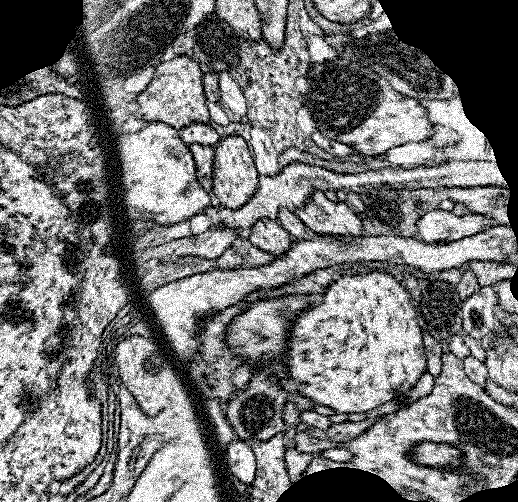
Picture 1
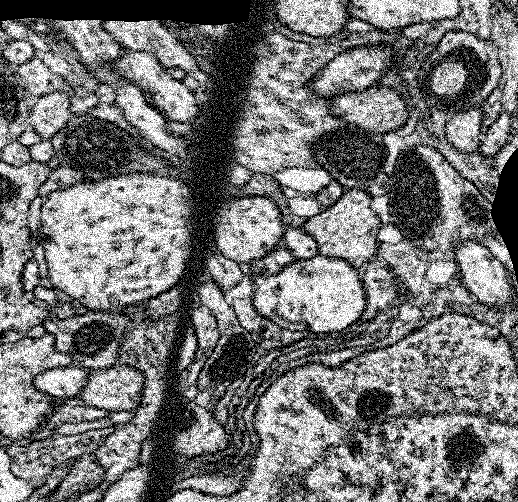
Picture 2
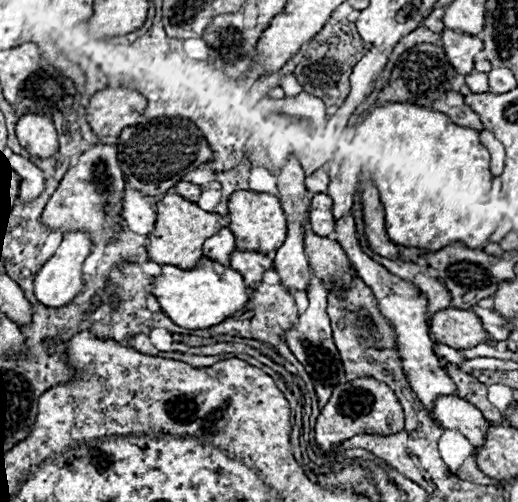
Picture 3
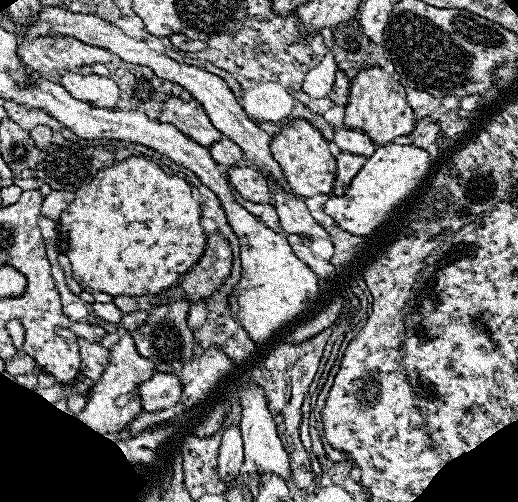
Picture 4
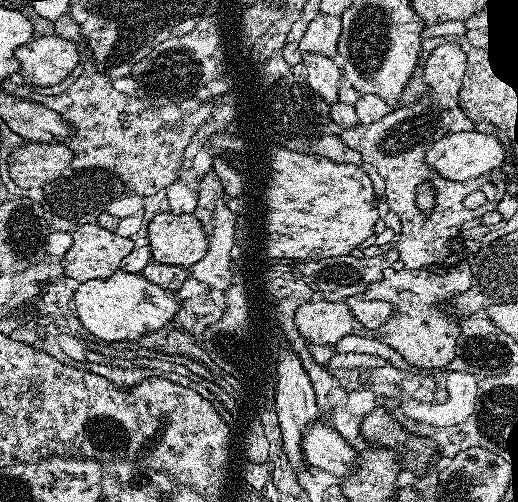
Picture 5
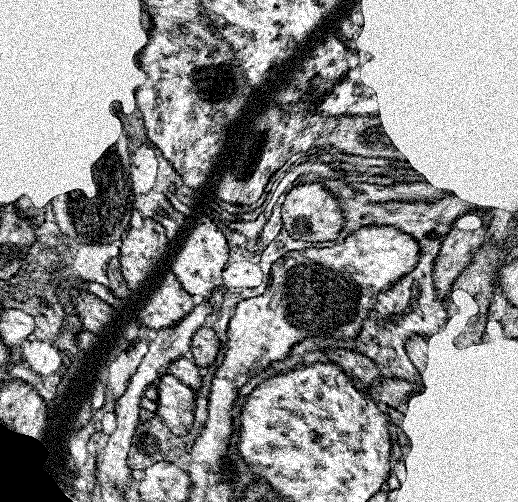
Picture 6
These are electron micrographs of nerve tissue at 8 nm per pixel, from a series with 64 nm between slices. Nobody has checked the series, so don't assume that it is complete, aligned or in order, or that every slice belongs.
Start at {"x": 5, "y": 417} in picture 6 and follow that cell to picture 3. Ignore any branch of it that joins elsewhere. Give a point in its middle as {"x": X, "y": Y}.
{"x": 119, "y": 11}

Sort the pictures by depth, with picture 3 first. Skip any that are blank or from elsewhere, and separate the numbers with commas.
3, 5, 2, 1, 4, 6

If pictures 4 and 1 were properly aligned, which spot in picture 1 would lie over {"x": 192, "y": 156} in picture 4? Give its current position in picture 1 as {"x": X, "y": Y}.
{"x": 334, "y": 252}

